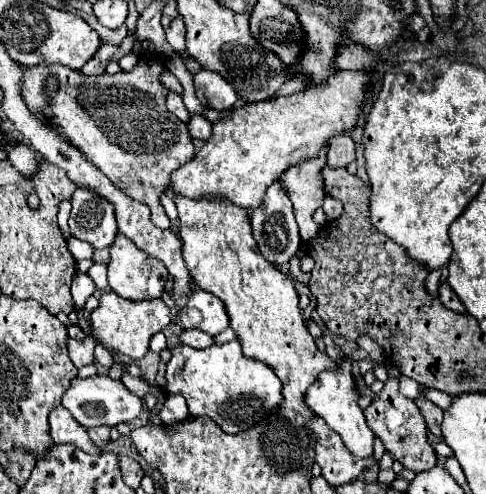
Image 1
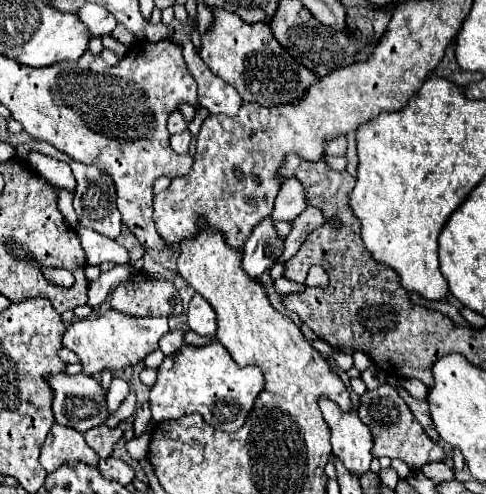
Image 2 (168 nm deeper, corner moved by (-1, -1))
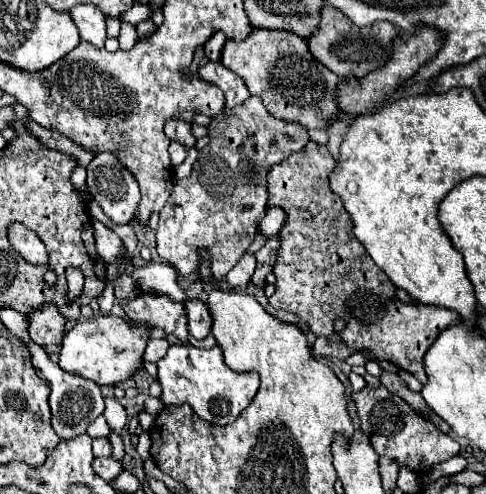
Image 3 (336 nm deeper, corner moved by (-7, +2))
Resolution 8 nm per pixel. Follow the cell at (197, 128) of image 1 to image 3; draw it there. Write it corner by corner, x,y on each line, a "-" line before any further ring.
173,141
173,143
169,145
169,157
171,157
171,165
177,167
177,165
181,165
181,163
185,161
187,149
185,149
183,145
179,145
177,141

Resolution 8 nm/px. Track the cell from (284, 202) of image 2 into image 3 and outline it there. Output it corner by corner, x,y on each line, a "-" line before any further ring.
269,207
267,213
265,213
265,217
259,221
257,233
265,235
267,239
271,239
271,237
275,237
275,235
279,233
279,229
283,227
283,223
285,223
285,213
283,213
283,209
279,209
279,207

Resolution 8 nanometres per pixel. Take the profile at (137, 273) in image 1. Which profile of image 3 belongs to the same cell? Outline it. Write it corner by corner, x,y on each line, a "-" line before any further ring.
141,295
137,299
123,301
123,311
133,323
145,323
163,329
165,333
173,333
179,341
189,345
183,303
171,301
167,295

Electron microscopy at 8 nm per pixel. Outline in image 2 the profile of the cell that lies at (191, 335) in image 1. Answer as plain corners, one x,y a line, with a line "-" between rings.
169,330
161,340
159,340
159,348
165,352
165,354
173,354
177,352
183,344
185,344
185,334
183,330

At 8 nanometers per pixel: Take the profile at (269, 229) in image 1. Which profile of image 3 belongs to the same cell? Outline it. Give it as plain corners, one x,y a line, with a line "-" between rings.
243,255
239,263
225,275
225,283
231,289
239,289
251,279
253,271
255,271
255,255

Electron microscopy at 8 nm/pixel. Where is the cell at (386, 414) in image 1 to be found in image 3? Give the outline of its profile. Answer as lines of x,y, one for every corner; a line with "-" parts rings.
365,387
351,395
357,415
361,421
361,431
369,437
371,447
377,455
391,457
399,467
407,465
415,473
427,473
435,463
443,463
459,453
459,443
441,433
429,419
415,413
401,397
389,393
383,387

